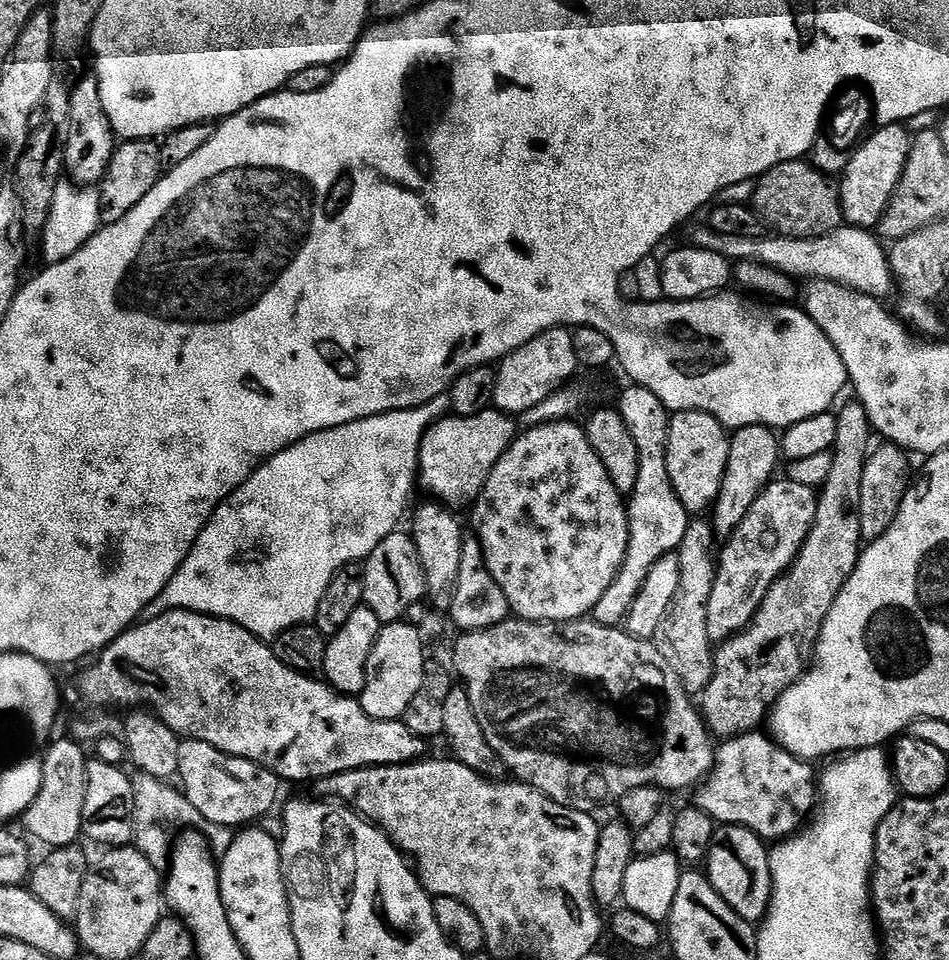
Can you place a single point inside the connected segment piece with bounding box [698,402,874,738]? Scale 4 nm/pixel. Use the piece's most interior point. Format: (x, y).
(751, 670)

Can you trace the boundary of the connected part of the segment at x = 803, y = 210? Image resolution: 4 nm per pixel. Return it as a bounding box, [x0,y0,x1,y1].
[750,159,844,238]

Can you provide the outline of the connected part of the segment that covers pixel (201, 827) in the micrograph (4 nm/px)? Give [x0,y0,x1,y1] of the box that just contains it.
[130,770,235,871]

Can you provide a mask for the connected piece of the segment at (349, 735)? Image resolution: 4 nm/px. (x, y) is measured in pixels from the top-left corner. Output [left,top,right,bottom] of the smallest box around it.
[80,610,425,782]

